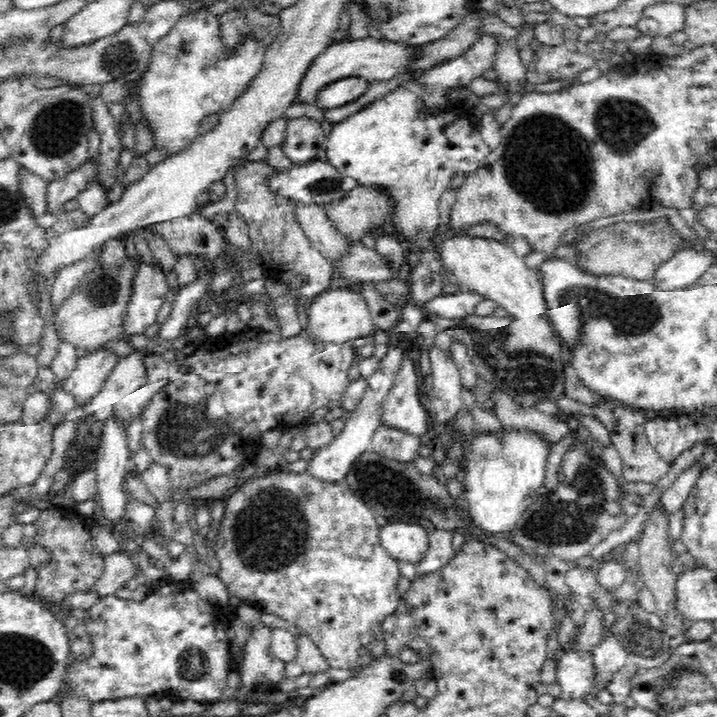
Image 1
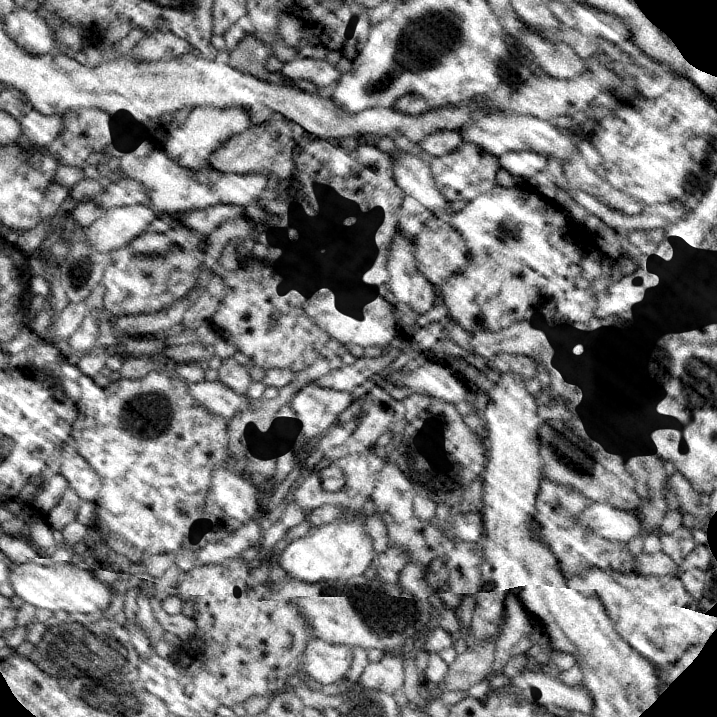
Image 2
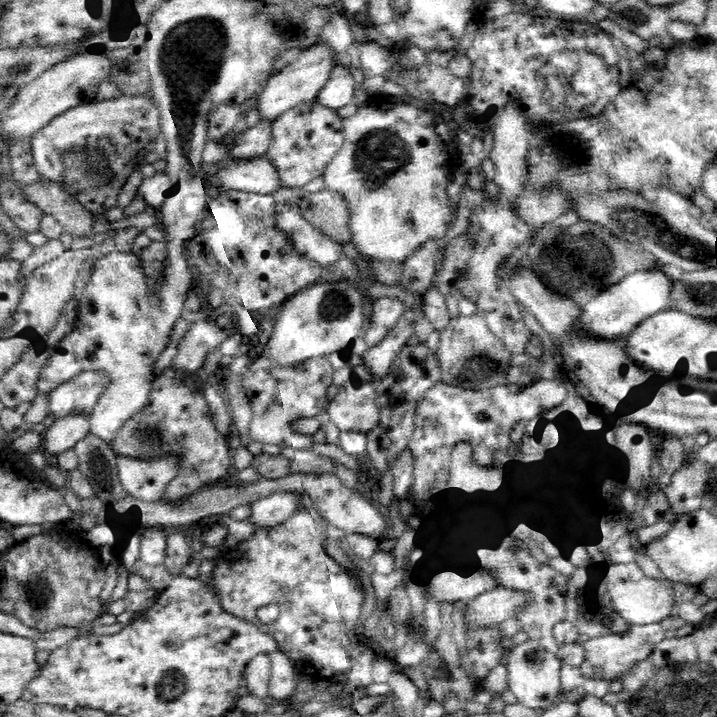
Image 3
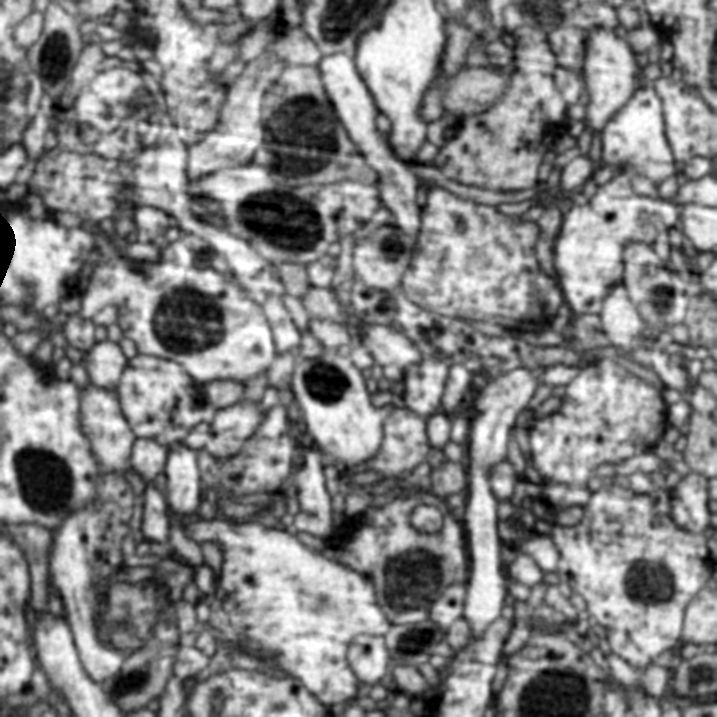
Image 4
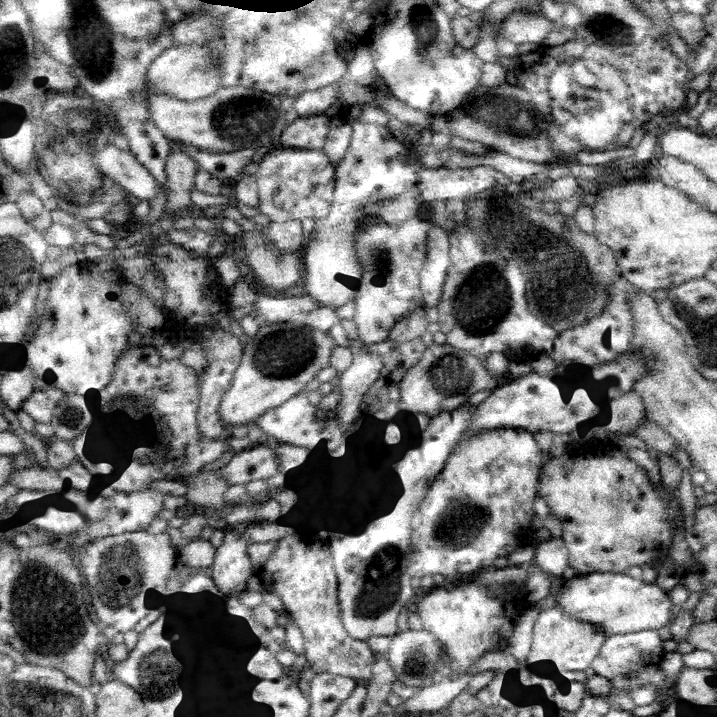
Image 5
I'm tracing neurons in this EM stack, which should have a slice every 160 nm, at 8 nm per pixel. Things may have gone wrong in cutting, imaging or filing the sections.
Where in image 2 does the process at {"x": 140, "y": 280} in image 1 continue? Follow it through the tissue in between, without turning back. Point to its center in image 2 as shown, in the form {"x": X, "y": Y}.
{"x": 171, "y": 188}

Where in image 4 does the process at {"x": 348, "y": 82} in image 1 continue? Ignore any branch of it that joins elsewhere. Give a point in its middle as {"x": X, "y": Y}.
{"x": 105, "y": 362}

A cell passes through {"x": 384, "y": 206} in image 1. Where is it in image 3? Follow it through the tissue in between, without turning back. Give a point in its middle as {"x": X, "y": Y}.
{"x": 327, "y": 211}

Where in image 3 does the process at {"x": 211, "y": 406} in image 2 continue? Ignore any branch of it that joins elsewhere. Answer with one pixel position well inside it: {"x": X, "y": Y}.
{"x": 268, "y": 512}

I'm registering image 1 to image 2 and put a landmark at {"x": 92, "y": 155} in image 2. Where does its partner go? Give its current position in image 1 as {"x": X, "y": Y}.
{"x": 22, "y": 395}

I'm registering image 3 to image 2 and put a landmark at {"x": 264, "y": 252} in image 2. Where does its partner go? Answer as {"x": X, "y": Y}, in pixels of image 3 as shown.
{"x": 231, "y": 351}

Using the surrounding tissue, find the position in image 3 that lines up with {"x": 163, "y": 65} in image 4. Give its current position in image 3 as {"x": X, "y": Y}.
{"x": 628, "y": 125}

